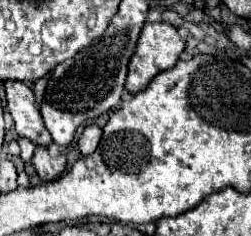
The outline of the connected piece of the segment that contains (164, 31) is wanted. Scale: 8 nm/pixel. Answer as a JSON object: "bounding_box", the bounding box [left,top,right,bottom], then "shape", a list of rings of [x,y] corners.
{"bounding_box":[125,22,185,94],"shape":[[[145,22],[129,60],[125,88],[133,94],[143,90],[155,74],[171,68],[183,50],[185,40],[175,26],[167,22]]]}

